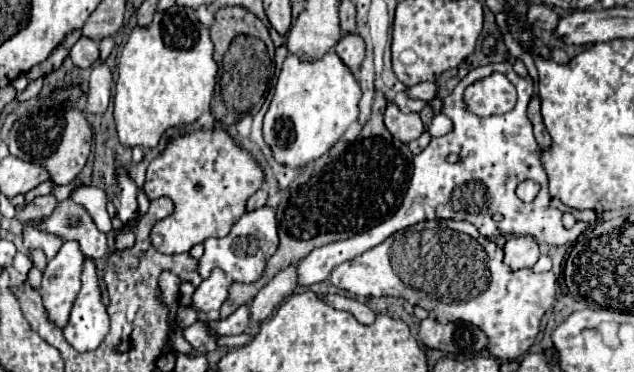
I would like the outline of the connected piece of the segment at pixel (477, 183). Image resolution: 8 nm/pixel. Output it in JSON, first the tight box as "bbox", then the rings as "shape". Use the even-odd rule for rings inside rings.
{"bbox":[298,63,588,285],"shape":[[[490,63],[486,67],[478,67],[470,71],[456,89],[442,101],[442,113],[452,121],[452,131],[444,137],[432,139],[430,145],[414,157],[414,175],[410,179],[408,191],[402,199],[400,209],[386,219],[384,223],[364,231],[352,239],[336,241],[314,249],[308,257],[298,263],[298,285],[314,285],[322,283],[330,277],[330,273],[344,261],[350,261],[368,249],[386,241],[392,233],[416,225],[420,221],[438,221],[438,219],[454,219],[454,221],[468,221],[472,223],[484,237],[492,239],[496,235],[532,235],[540,243],[548,245],[566,245],[578,239],[578,235],[588,227],[588,223],[576,223],[572,229],[564,229],[560,211],[550,207],[548,195],[536,195],[532,203],[524,203],[516,195],[518,183],[532,179],[538,185],[546,187],[546,173],[540,165],[540,147],[534,141],[532,125],[526,117],[526,107],[530,97],[534,95],[534,81],[530,75],[520,77],[512,63]],[[500,71],[508,77],[518,91],[518,103],[512,111],[504,115],[492,117],[478,117],[468,111],[462,97],[468,85],[490,77],[492,73]],[[458,153],[462,157],[460,163],[450,165],[448,155]]]}

